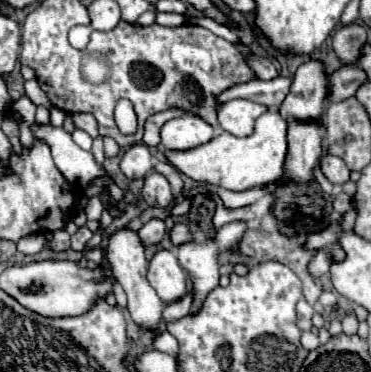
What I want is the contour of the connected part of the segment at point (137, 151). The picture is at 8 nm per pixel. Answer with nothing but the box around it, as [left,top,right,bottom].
[121,144,153,180]

